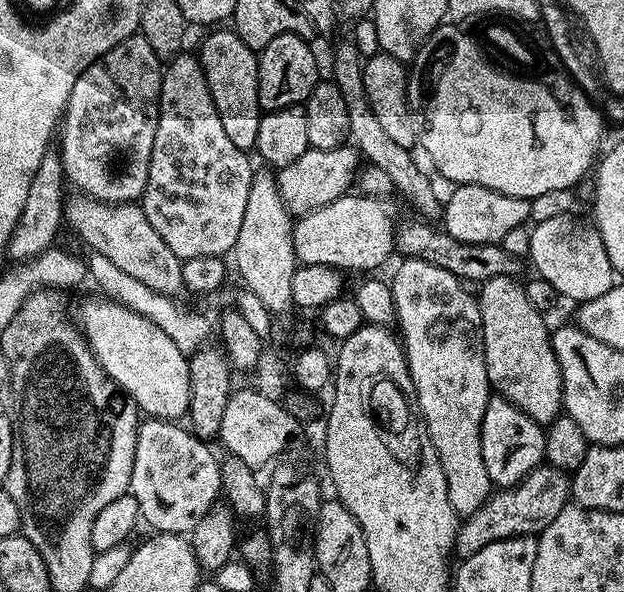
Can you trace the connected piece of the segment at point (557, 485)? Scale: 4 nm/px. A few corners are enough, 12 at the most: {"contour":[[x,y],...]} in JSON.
{"contour":[[548,464],[458,526],[453,556],[542,532],[571,500]]}

